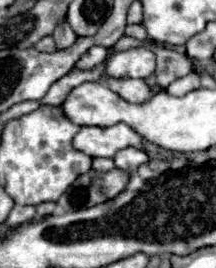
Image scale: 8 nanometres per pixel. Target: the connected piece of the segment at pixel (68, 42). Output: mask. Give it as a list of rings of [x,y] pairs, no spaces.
[[[64,22],[62,26],[58,26],[52,36],[54,36],[54,42],[56,42],[56,48],[58,48],[58,50],[70,48],[70,46],[76,42],[76,38],[78,38],[78,36],[72,32],[72,28],[68,26],[68,22]]]

